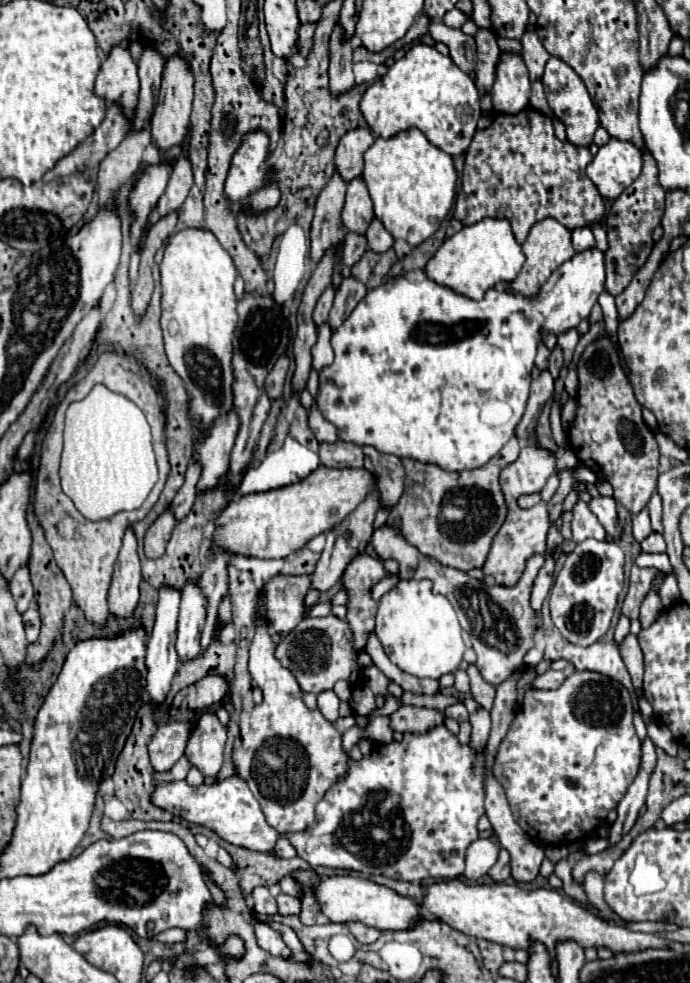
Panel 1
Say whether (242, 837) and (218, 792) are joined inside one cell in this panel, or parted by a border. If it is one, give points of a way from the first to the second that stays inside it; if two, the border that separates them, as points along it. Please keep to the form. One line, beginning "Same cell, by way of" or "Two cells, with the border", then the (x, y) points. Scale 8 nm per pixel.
Same cell, by way of (242, 835), (220, 812)

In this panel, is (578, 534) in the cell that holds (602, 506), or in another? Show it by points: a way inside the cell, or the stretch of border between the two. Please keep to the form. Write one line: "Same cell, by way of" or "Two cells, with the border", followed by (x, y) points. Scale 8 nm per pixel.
Two cells, with the border (588, 504), (589, 509), (595, 514), (595, 517), (597, 517), (597, 519), (601, 522), (601, 525), (603, 525), (609, 537)

